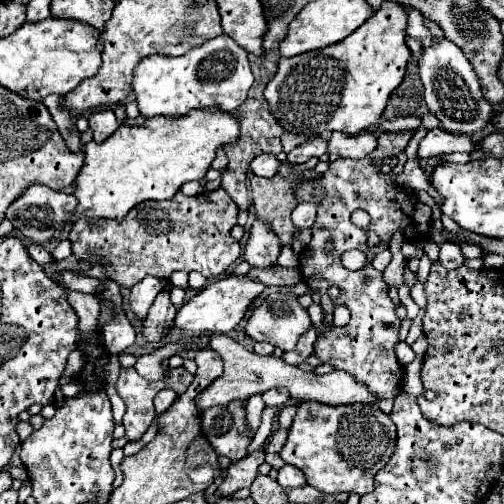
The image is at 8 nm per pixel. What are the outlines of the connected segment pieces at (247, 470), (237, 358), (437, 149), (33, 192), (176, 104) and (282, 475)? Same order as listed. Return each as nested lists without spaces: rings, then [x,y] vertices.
[[[256,450],[252,454],[248,454],[246,458],[232,462],[228,468],[228,476],[224,478],[224,482],[216,488],[216,496],[232,496],[236,490],[240,488],[248,488],[254,478],[258,476],[258,466],[264,462],[264,452]]]
[[[224,334],[210,336],[208,346],[222,356],[222,362],[226,366],[226,376],[216,378],[204,392],[200,392],[200,396],[196,398],[196,404],[200,410],[206,410],[206,408],[212,408],[218,404],[228,404],[232,400],[248,400],[256,392],[262,394],[270,388],[286,388],[290,392],[290,396],[296,400],[316,400],[316,402],[330,404],[330,406],[354,404],[354,402],[376,404],[376,396],[372,396],[372,392],[368,392],[368,388],[364,388],[364,384],[360,384],[356,378],[352,378],[352,374],[348,374],[344,370],[334,370],[334,372],[322,374],[322,376],[318,376],[314,372],[304,372],[298,366],[286,364],[282,358],[258,356],[254,352],[248,352],[244,346],[240,346],[236,340],[232,340]]]
[[[430,130],[426,138],[422,138],[418,148],[418,158],[432,158],[438,154],[452,154],[452,152],[474,152],[476,142],[472,136],[464,134],[450,134],[446,130]]]
[[[30,184],[18,198],[16,202],[12,202],[8,206],[8,212],[6,212],[6,220],[12,222],[12,226],[24,236],[28,238],[30,242],[36,242],[36,244],[44,244],[48,242],[50,238],[54,238],[66,224],[66,218],[74,212],[76,208],[76,198],[72,194],[64,194],[64,192],[58,192],[58,190],[52,190],[48,186],[42,186],[42,184]]]
[[[216,36],[202,46],[192,48],[182,56],[162,56],[154,54],[144,58],[134,70],[134,94],[144,118],[154,116],[184,116],[190,110],[214,110],[220,108],[224,112],[236,110],[252,82],[254,76],[248,64],[248,52],[240,48],[230,36]]]
[[[288,464],[278,470],[278,478],[276,480],[284,488],[300,488],[300,486],[306,486],[304,474],[296,466],[288,466]]]

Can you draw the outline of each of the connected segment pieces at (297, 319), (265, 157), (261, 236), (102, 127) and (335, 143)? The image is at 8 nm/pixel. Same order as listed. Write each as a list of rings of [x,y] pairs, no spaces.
[[[274,292],[252,312],[246,334],[288,352],[296,346],[298,338],[308,332],[308,326],[312,326],[310,316],[306,308],[300,306],[298,298]]]
[[[260,154],[260,156],[256,156],[256,158],[252,160],[252,164],[250,164],[250,170],[252,170],[256,176],[262,176],[262,178],[272,178],[272,176],[276,176],[278,168],[280,168],[280,162],[278,162],[276,156],[272,156],[272,154]]]
[[[254,220],[250,240],[244,248],[244,260],[254,268],[266,268],[276,264],[278,254],[280,254],[280,240],[276,240],[272,228],[268,228],[260,220]]]
[[[108,108],[108,110],[102,110],[102,112],[94,112],[88,116],[88,124],[92,128],[92,134],[94,134],[94,140],[96,142],[104,142],[108,136],[114,134],[114,130],[120,126],[116,122],[116,116],[114,112]]]
[[[332,132],[328,142],[328,152],[338,154],[340,158],[364,158],[378,144],[378,138],[372,132],[362,132],[358,136],[346,136],[342,132]]]

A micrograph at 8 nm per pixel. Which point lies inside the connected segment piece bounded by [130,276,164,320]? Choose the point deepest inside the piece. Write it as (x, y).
(142, 295)

